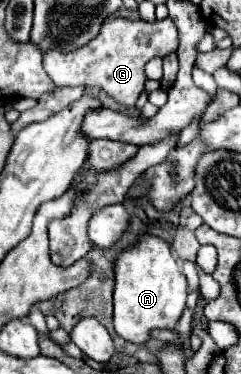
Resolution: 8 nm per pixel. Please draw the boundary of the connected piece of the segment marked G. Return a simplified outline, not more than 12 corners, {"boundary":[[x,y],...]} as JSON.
{"boundary":[[170,18],[108,20],[72,52],[48,48],[56,86],[100,86],[134,106],[144,66],[178,48]]}

